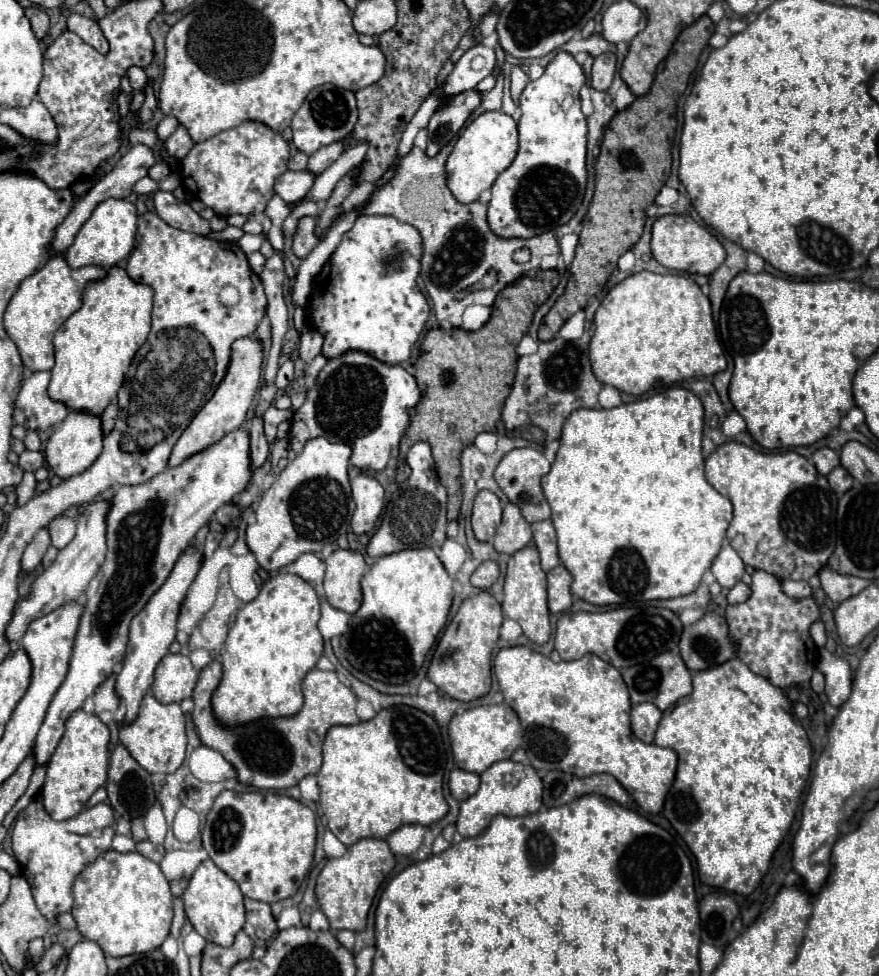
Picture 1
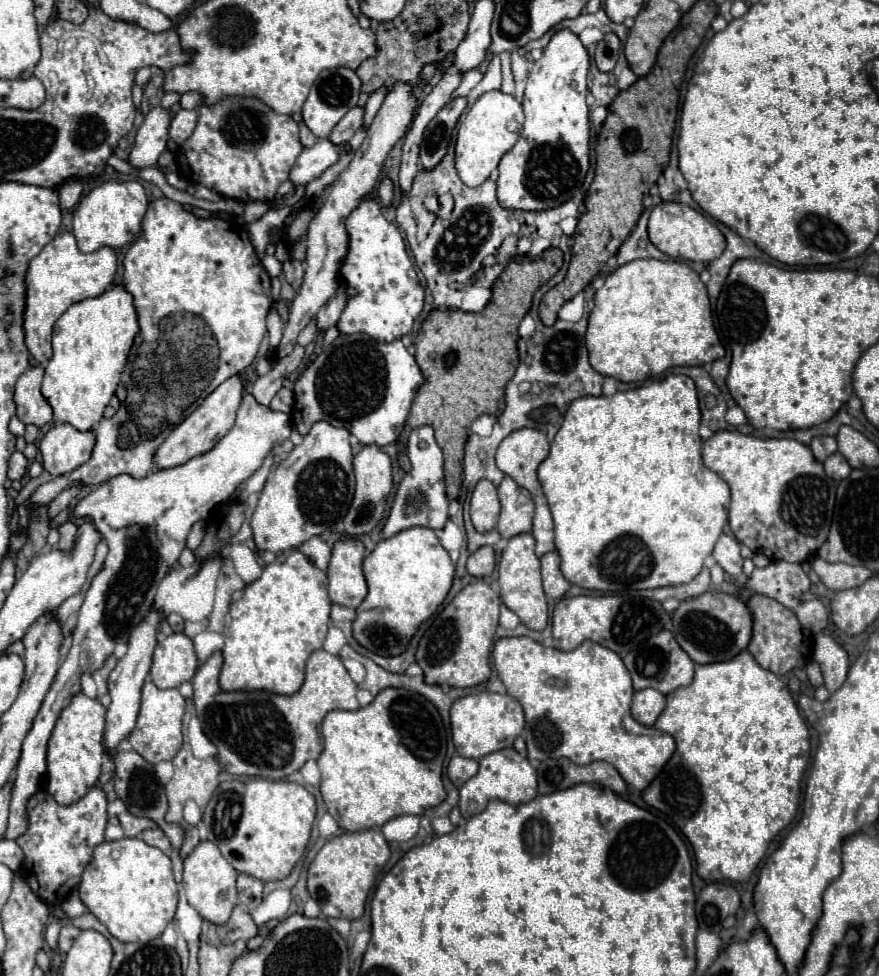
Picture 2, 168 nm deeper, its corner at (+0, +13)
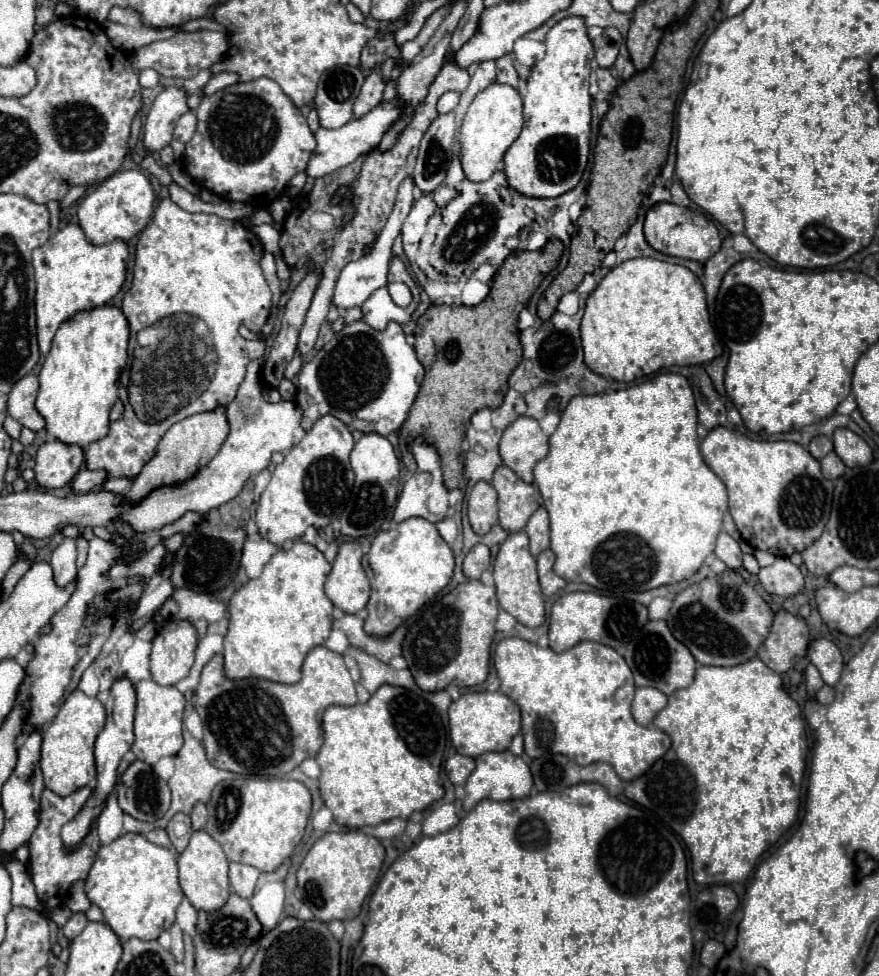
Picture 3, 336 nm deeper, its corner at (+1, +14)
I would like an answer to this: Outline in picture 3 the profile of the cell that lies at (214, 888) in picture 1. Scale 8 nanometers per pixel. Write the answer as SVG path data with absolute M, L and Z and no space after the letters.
M196 830L190 836L188 846L178 856L178 872L180 872L180 886L184 890L184 896L190 900L190 904L196 910L216 912L228 900L228 894L230 894L228 858L226 858L222 846L204 830Z

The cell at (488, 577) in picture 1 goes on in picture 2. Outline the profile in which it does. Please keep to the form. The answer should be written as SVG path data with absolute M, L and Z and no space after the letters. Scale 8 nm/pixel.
M481 547L481 549L477 549L469 557L469 561L467 561L467 571L473 577L491 575L493 569L495 569L495 551L493 551L493 547Z

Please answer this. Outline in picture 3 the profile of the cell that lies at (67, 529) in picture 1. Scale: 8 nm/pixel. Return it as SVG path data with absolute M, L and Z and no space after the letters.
M64 538L62 544L54 550L52 562L54 582L58 586L68 586L76 578L76 542L72 538Z

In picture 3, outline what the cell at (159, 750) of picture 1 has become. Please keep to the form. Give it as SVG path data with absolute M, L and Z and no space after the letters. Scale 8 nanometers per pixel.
M142 680L134 686L136 690L136 716L134 716L134 744L132 752L146 764L156 764L162 756L176 756L182 746L182 714L184 696L174 686L160 686L154 680Z

